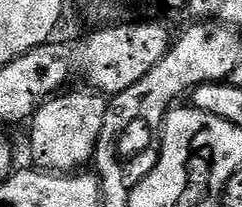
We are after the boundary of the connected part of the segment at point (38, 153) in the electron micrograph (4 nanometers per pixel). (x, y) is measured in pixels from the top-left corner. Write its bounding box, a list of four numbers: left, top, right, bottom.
[30,90,108,174]

